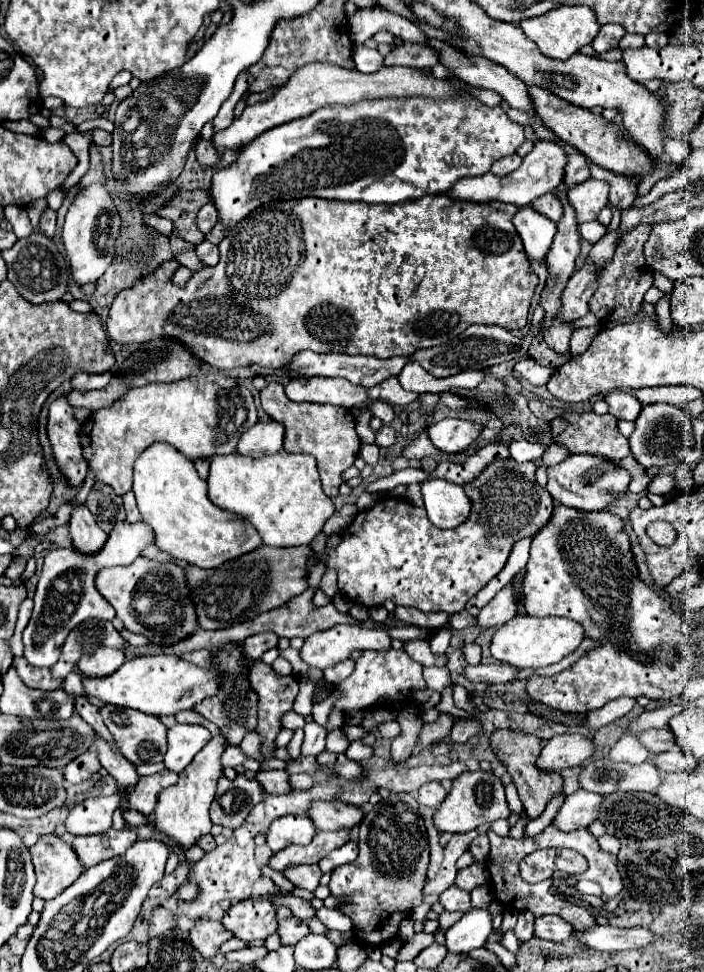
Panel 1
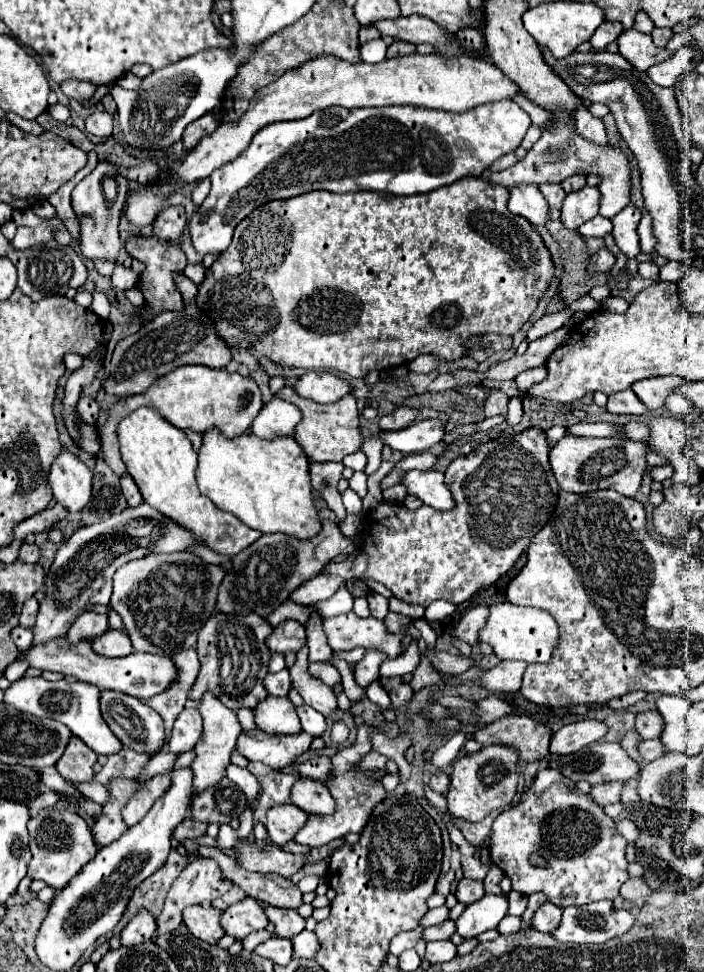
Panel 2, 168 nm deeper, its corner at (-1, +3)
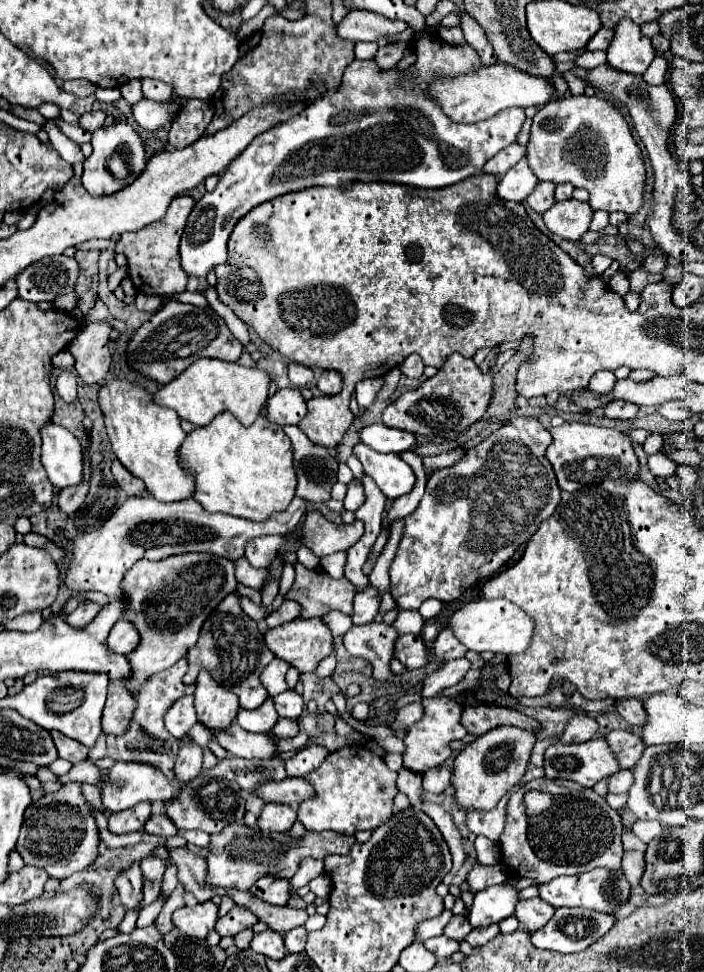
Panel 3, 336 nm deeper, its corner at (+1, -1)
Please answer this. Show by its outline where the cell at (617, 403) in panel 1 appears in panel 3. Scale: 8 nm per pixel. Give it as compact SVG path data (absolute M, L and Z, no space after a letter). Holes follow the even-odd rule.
M612 400L610 404L604 406L604 416L606 418L620 418L620 420L630 420L636 418L638 406L626 400Z

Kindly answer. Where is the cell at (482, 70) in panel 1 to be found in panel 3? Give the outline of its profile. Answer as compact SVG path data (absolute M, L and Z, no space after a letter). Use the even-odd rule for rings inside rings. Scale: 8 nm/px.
M350 10L350 14L338 24L340 36L354 42L376 42L382 36L402 34L406 28L406 22L392 22L380 14L368 14L364 10Z

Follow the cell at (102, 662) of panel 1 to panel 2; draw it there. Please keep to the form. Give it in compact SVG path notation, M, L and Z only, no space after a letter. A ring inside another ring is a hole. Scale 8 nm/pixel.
M110 628L106 630L106 634L102 634L102 638L94 640L94 652L114 658L114 656L128 656L134 652L134 648L124 630Z

